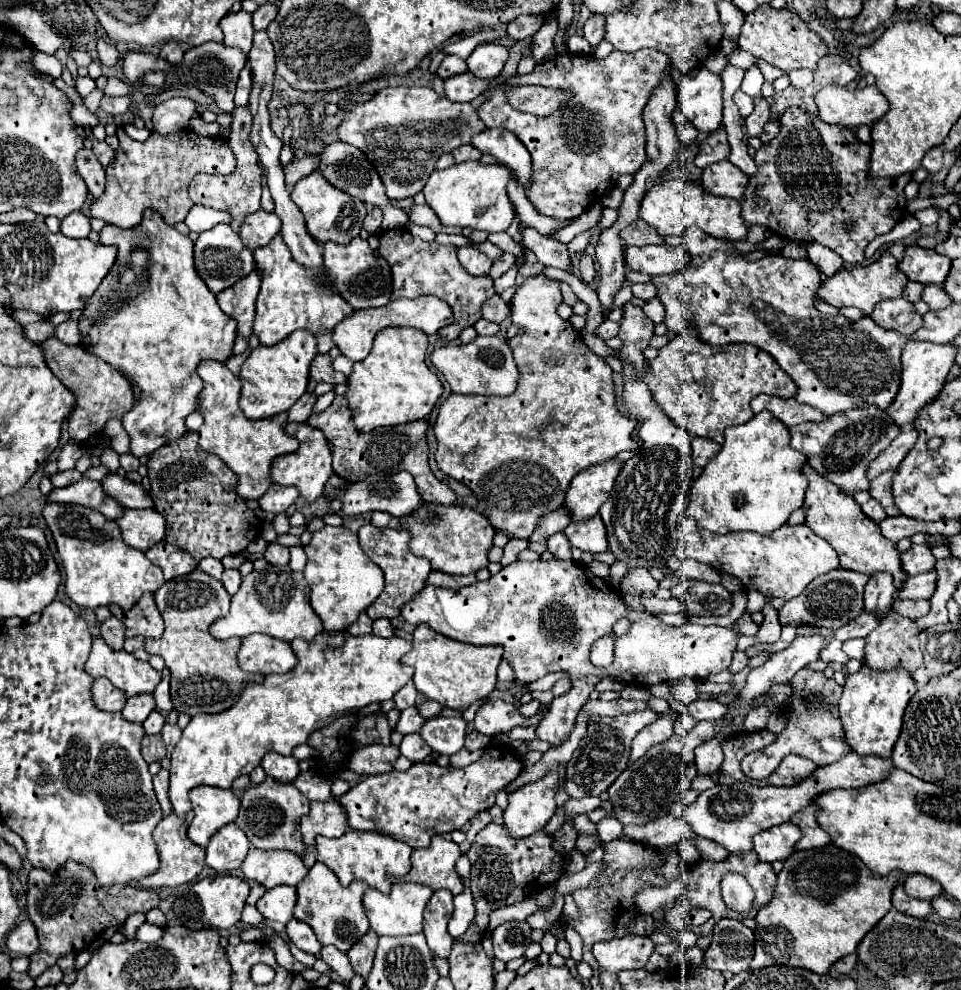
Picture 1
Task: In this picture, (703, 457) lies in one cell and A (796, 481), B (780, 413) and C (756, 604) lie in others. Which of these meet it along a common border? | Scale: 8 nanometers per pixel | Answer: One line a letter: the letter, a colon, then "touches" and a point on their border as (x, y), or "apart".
A: touches (712, 456)
B: apart
C: apart

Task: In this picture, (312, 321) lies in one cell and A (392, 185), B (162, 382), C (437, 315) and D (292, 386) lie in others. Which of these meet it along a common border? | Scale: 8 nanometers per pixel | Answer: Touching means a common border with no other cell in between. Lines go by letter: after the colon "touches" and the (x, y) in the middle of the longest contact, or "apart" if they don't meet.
A: apart
B: apart
C: touches (337, 325)
D: touches (290, 334)

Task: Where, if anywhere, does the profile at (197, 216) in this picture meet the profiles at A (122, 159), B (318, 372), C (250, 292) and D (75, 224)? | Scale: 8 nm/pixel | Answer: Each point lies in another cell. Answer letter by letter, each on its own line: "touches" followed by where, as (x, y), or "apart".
A: touches (187, 212)
B: apart
C: apart
D: apart

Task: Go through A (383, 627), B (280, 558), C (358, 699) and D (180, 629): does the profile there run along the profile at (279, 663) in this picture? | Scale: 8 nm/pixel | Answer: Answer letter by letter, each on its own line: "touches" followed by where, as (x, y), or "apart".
A: apart
B: apart
C: touches (288, 670)
D: touches (237, 661)

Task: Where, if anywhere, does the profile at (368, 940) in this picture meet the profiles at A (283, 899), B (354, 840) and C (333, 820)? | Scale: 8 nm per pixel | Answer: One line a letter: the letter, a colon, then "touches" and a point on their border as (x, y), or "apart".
A: apart
B: apart
C: apart

